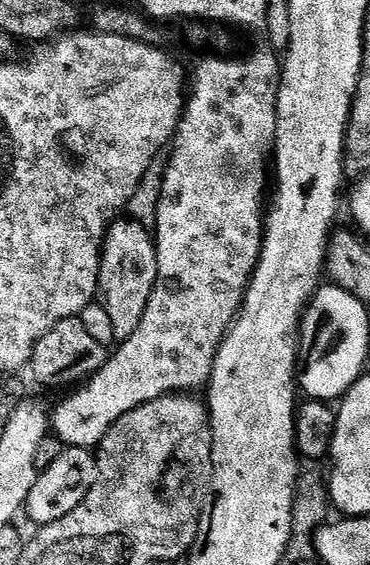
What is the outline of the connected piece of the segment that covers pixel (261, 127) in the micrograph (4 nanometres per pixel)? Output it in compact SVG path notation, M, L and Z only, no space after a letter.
M265 50L266 52L254 52L251 56L246 56L243 60L221 60L220 57L214 56L218 54L210 54L207 60L202 60L194 68L194 80L189 81L188 84L188 95L186 97L186 106L182 110L182 117L178 123L178 129L174 132L174 139L172 141L172 147L168 152L167 168L166 173L163 174L163 186L162 193L158 199L158 209L156 210L156 218L158 219L156 225L156 247L158 250L158 273L156 274L156 286L152 290L152 294L148 298L148 306L144 310L144 314L140 318L140 326L136 326L136 334L132 334L132 338L121 341L113 349L115 352L111 351L109 353L106 365L102 367L98 372L95 372L93 376L89 377L81 386L75 387L74 393L71 396L66 396L58 405L55 406L54 412L52 408L52 432L53 435L57 436L59 440L62 441L63 445L72 448L89 448L91 450L97 449L98 443L105 438L108 434L108 430L119 420L124 418L124 414L128 414L132 410L136 410L140 406L144 406L148 402L153 400L159 400L162 396L172 396L175 394L186 394L191 390L198 390L194 388L205 389L210 383L210 375L214 369L214 359L218 353L218 347L222 345L222 340L226 337L226 333L230 331L230 325L234 323L236 317L238 317L238 311L242 309L242 299L246 296L246 287L250 285L250 278L254 275L254 267L258 264L258 255L262 252L262 233L264 231L264 204L262 208L262 194L267 193L268 184L266 188L266 176L268 180L268 161L271 159L272 153L274 151L274 139L276 138L276 122L278 121L278 81L282 79L282 68L280 67L280 60L273 51Z

